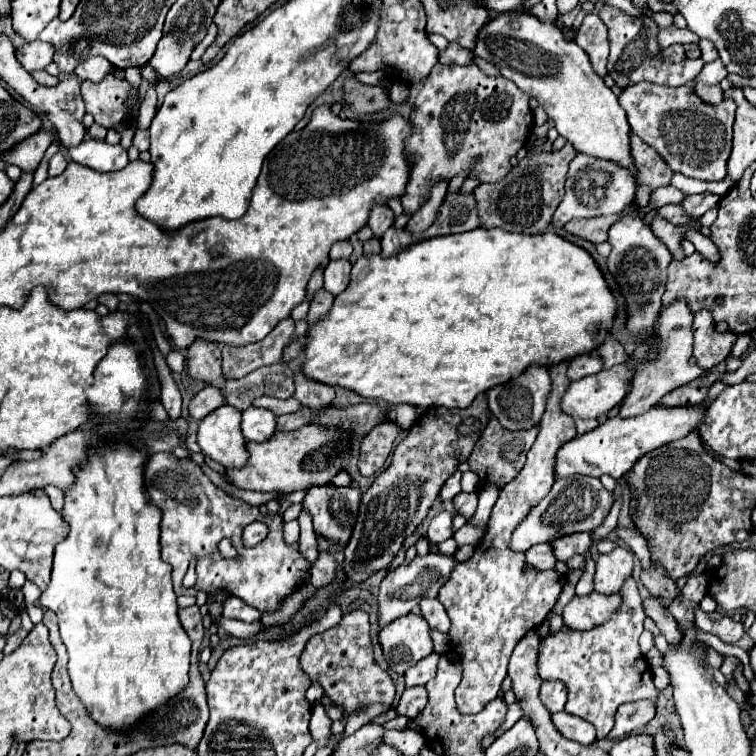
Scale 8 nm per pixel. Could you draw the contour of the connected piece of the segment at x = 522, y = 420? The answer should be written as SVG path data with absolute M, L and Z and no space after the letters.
M528 365L526 371L502 385L496 385L486 391L490 413L510 431L520 429L532 429L536 423L540 423L540 417L544 413L546 397L550 393L550 373L542 365Z

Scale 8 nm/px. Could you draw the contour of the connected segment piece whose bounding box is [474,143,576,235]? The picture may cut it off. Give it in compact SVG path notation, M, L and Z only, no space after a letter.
M566 143L560 151L534 151L528 153L522 163L512 167L512 173L508 173L502 181L482 183L480 187L476 187L474 195L478 201L482 227L500 227L510 233L526 235L542 233L550 225L552 215L564 197L566 173L574 157L576 153L570 143Z

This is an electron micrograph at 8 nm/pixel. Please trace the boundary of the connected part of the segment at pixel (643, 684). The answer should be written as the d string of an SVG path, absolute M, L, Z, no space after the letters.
M630 575L626 585L618 591L622 597L622 605L606 619L602 625L596 625L588 631L558 631L548 635L540 643L540 677L562 681L568 689L566 713L586 719L596 727L596 737L604 739L614 727L616 709L622 703L638 701L638 699L654 699L658 691L652 681L650 665L638 647L638 637L644 631L644 611L642 597L638 593L638 583Z

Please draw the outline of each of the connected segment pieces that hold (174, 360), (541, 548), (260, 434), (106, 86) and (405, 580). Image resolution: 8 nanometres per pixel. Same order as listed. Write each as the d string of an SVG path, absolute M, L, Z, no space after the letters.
M172 350L166 357L166 363L172 372L182 373L186 365L186 359L179 350Z
M548 543L542 545L534 545L534 549L526 551L526 565L544 571L544 569L552 569L556 563L554 555L552 555L552 547Z
M250 407L242 413L242 435L246 441L266 441L274 435L276 427L276 415L270 413L268 409L260 407Z
M104 77L100 83L82 81L82 99L86 103L86 113L94 117L94 121L106 129L114 125L132 125L138 115L138 103L128 109L126 99L138 93L128 81L120 81L116 77Z
M428 553L426 557L414 557L410 563L402 563L398 569L390 571L384 581L380 583L380 593L378 593L378 627L384 629L390 625L394 619L408 615L422 597L436 597L438 589L446 583L450 571L454 569L456 561L454 557L440 555L440 553Z

